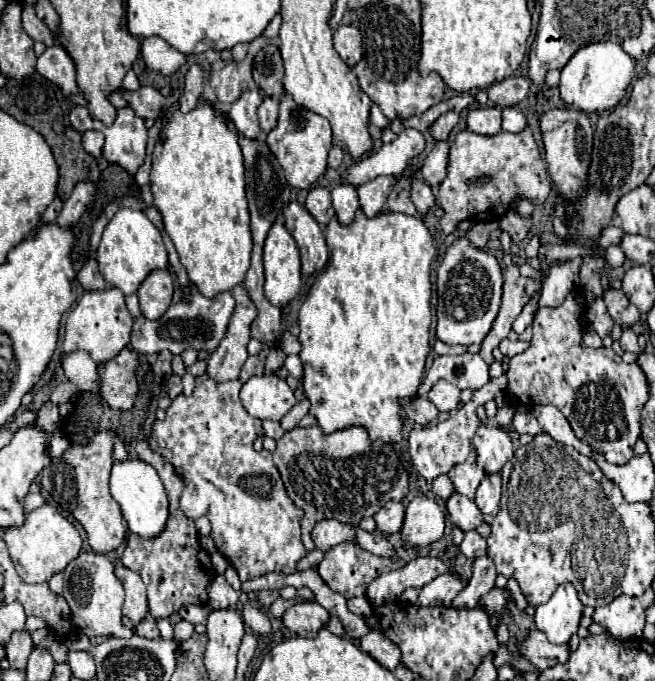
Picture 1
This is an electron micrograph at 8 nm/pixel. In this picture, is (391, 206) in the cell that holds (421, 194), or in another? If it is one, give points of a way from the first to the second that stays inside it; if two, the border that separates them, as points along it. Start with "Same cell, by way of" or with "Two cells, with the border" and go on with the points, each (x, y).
Two cells, with the border (411, 176), (411, 193), (409, 193), (409, 197), (411, 198), (411, 201), (414, 203), (414, 206), (416, 206), (416, 210), (419, 212), (419, 216)

